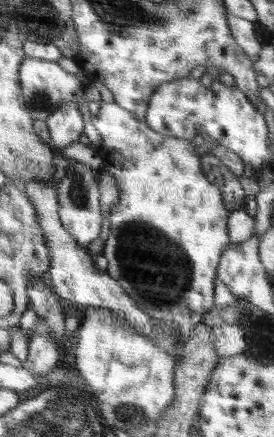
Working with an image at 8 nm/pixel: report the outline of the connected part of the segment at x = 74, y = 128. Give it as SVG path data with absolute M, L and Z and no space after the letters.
M62 103L45 121L51 145L62 149L78 141L83 133L84 115L74 103Z

